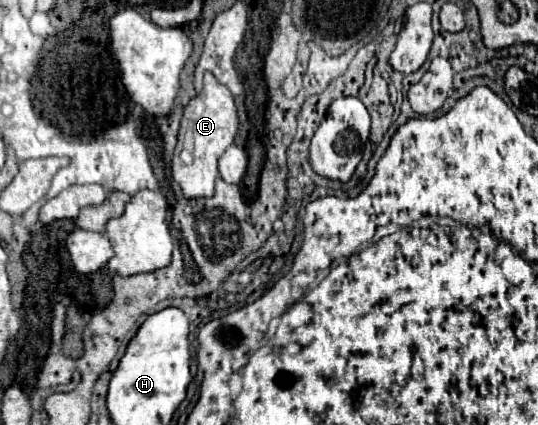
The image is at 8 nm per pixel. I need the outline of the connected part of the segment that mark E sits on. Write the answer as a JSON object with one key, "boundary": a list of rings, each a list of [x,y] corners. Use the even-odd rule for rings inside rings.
{"boundary":[[[204,73],[204,89],[184,107],[178,143],[172,155],[172,179],[180,185],[188,199],[214,195],[214,181],[218,177],[216,163],[226,147],[234,143],[236,133],[238,115],[232,93],[222,83],[218,83],[212,73]]]}

